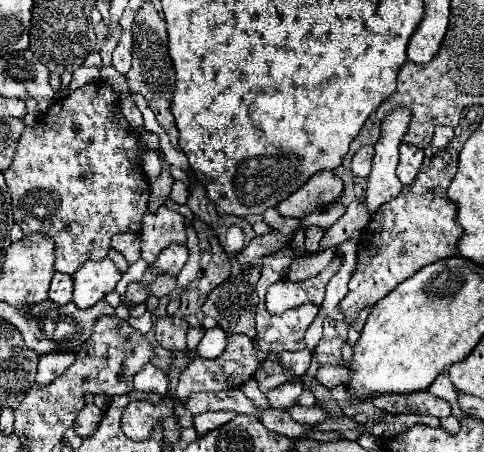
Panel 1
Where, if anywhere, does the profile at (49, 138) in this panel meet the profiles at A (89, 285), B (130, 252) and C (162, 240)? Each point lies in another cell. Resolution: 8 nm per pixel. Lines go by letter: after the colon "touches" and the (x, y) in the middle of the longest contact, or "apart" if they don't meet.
A: touches (87, 262)
B: touches (122, 231)
C: touches (141, 220)

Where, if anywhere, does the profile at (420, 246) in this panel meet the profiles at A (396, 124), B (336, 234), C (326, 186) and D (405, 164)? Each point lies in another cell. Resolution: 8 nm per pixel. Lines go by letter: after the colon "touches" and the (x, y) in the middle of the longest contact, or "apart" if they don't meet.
A: touches (388, 201)
B: touches (366, 224)
C: apart
D: touches (415, 177)

